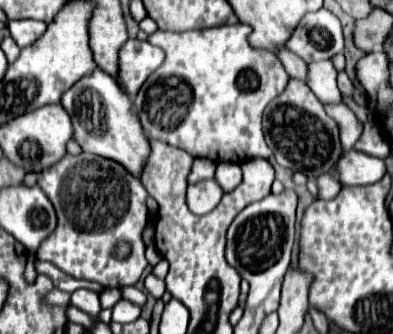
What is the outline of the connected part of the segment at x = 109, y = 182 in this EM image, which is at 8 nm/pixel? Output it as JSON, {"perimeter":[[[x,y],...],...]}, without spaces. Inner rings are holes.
{"perimeter":[[[67,154],[55,168],[41,174],[39,186],[55,204],[57,228],[39,248],[37,258],[53,262],[63,272],[73,278],[93,280],[105,288],[125,288],[133,286],[145,266],[145,244],[143,228],[147,226],[147,190],[139,178],[135,178],[127,168],[115,160],[99,158],[91,154],[71,156]],[[117,240],[127,240],[131,244],[131,256],[127,260],[117,260],[113,256],[113,246]]]}

